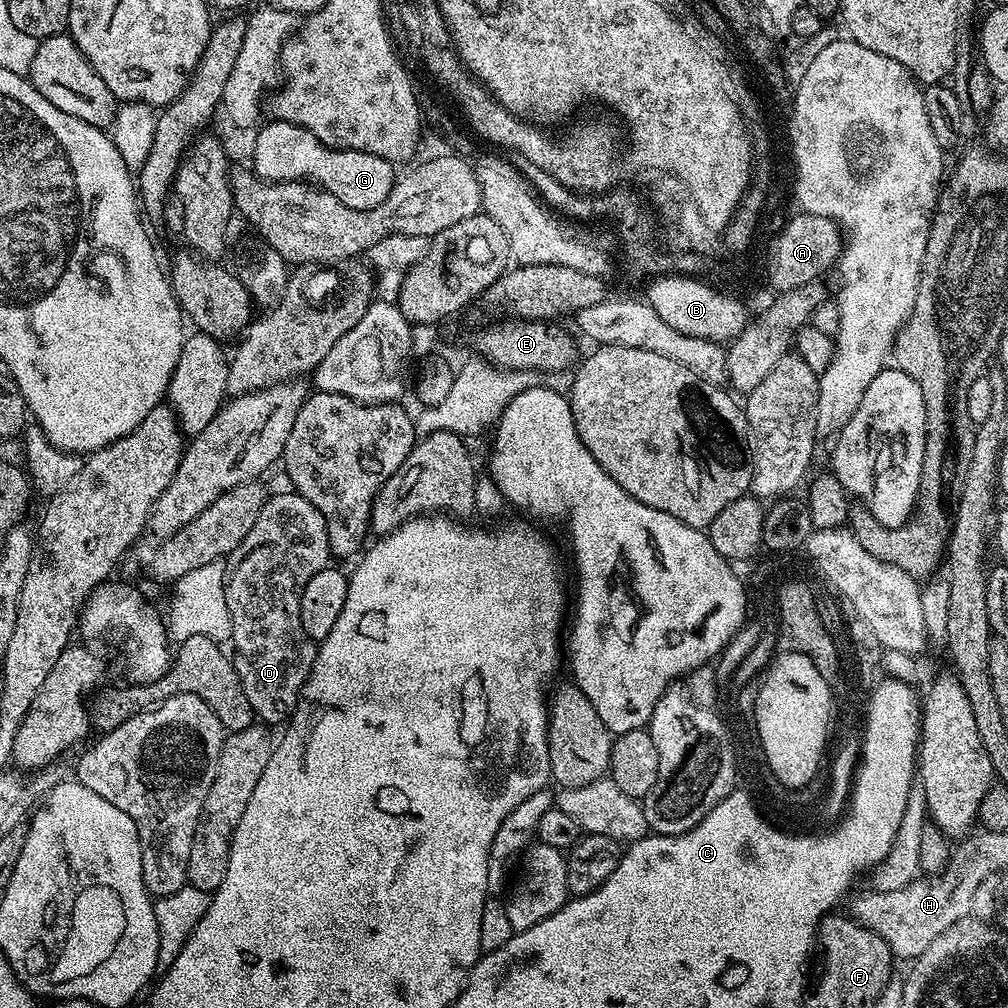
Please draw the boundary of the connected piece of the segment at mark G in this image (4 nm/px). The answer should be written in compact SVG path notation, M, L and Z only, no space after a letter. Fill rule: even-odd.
M270 120L256 136L252 152L252 169L257 176L272 183L302 180L334 195L344 206L370 210L389 196L394 183L395 165L380 155L366 151L329 148L319 136L305 127L285 120Z

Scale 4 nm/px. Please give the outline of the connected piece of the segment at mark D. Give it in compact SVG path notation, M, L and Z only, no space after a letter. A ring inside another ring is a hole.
M287 490L288 492L280 492L277 496L269 495L264 501L262 510L258 514L258 519L254 521L254 527L250 529L250 534L246 534L246 538L242 538L242 542L238 542L238 546L226 558L226 571L224 574L224 589L226 590L226 606L230 610L230 622L232 623L231 647L236 647L234 651L234 663L238 670L238 678L242 678L242 690L246 690L246 699L250 701L255 719L263 722L265 725L273 726L281 720L281 722L289 719L290 713L296 707L300 691L306 681L310 670L314 666L314 658L316 657L317 645L306 634L306 630L302 626L302 614L300 613L300 599L302 598L302 590L306 586L306 582L310 582L310 578L314 578L314 574L318 574L318 570L329 567L330 553L328 551L328 531L326 530L326 522L322 518L320 511L316 509L310 501L302 498L299 492L295 490Z

